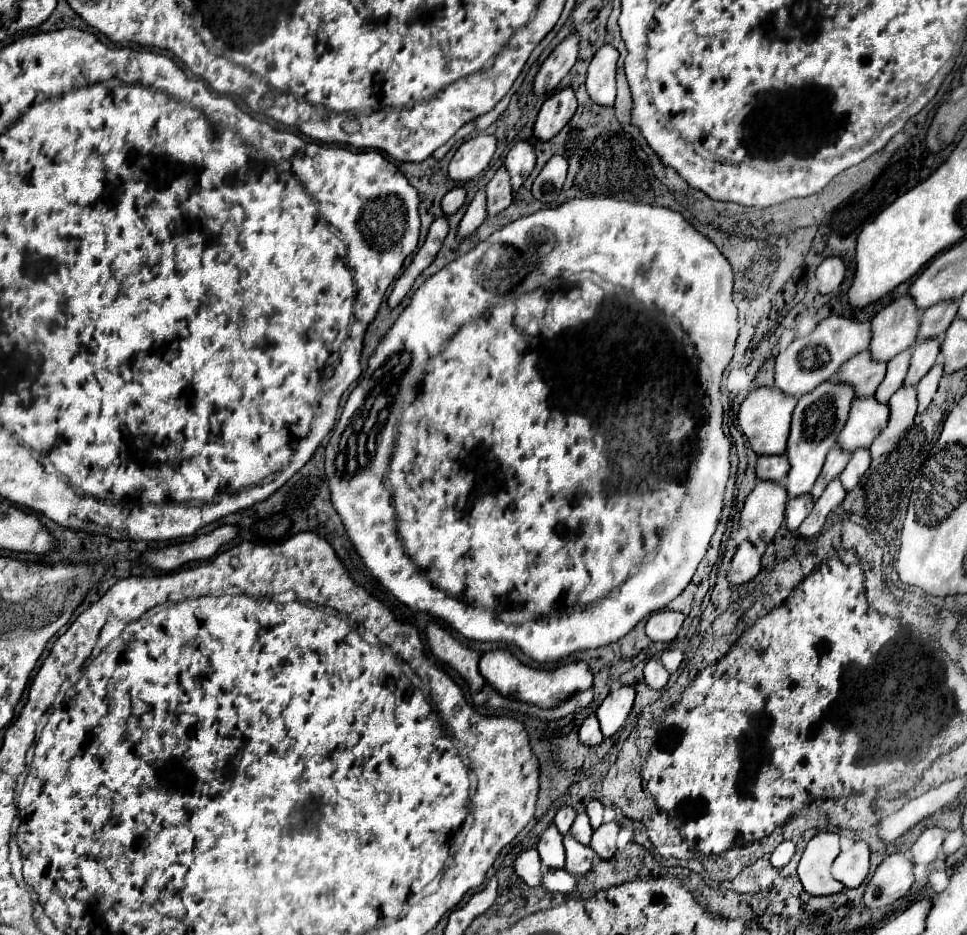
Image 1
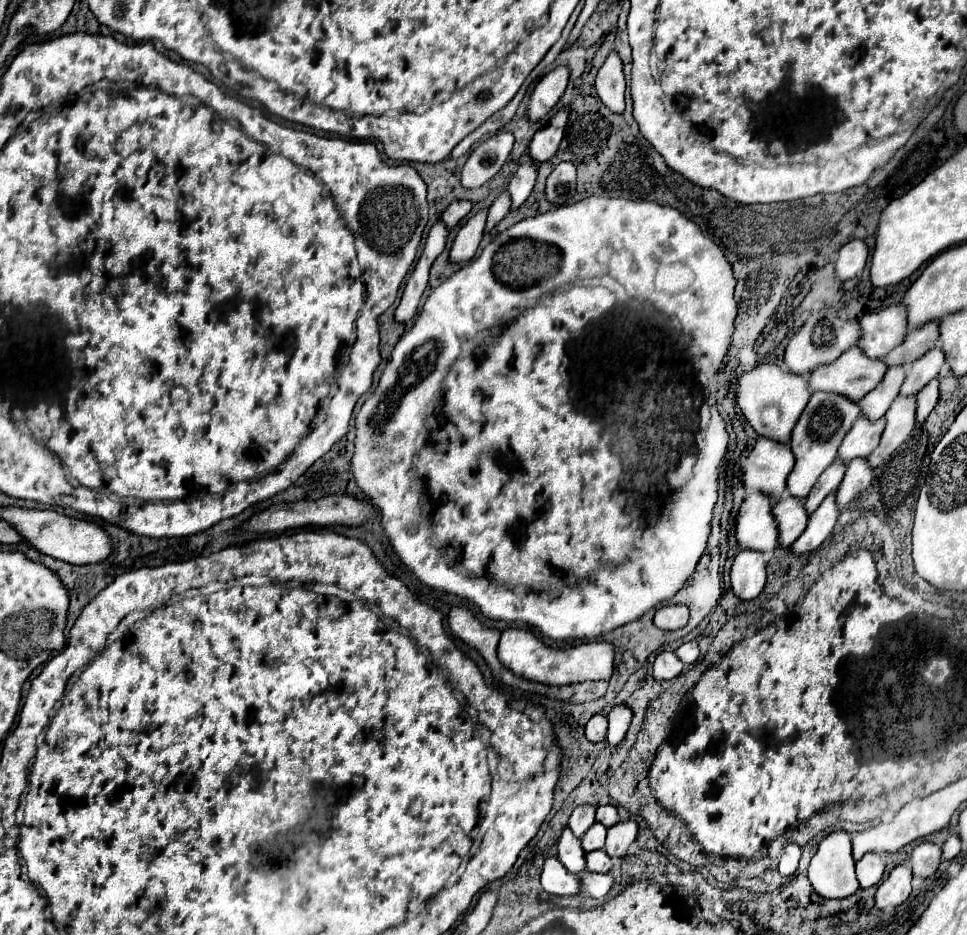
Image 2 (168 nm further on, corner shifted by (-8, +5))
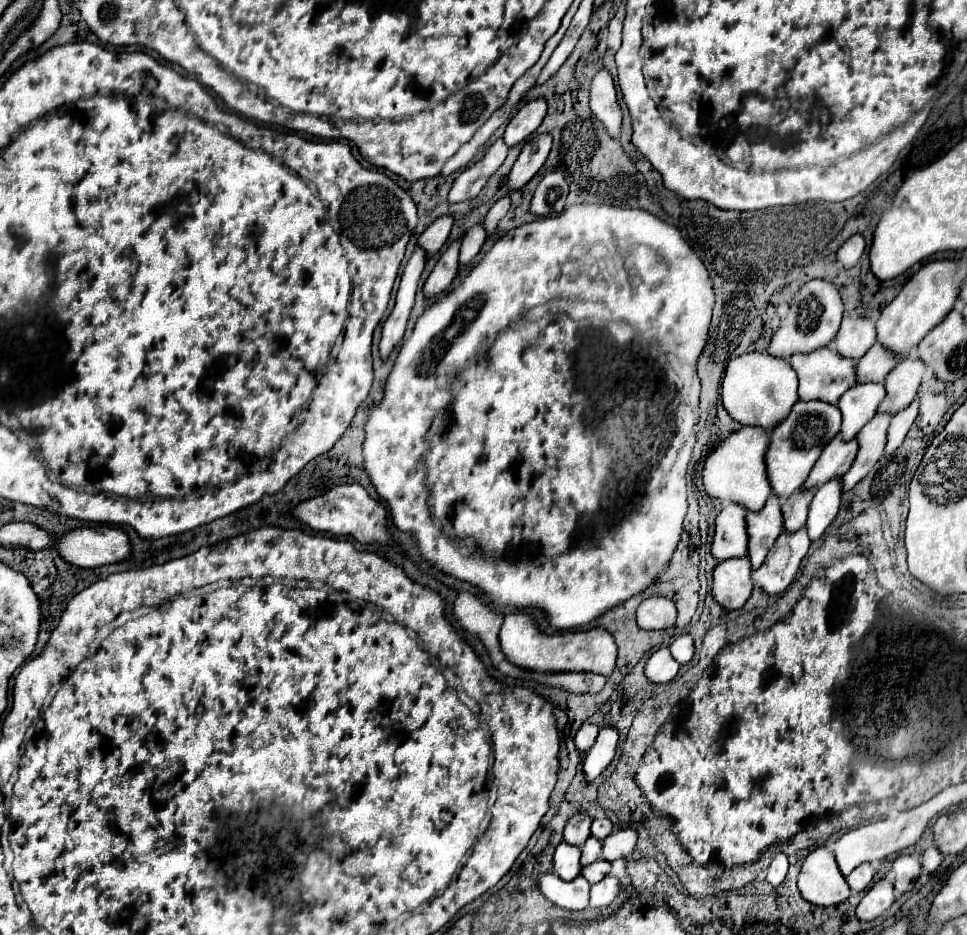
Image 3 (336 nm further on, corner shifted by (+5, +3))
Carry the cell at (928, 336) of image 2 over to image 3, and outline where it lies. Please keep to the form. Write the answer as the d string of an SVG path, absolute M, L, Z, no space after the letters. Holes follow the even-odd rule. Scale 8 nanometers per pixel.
M876 342L864 358L858 360L858 382L884 382L898 360L900 358L894 352Z

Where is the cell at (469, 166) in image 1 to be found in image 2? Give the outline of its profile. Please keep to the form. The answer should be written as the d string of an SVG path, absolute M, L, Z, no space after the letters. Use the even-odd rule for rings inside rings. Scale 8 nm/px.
M497 132L495 136L481 142L463 166L461 172L463 188L479 188L485 182L489 182L507 162L513 142L515 138L511 132Z

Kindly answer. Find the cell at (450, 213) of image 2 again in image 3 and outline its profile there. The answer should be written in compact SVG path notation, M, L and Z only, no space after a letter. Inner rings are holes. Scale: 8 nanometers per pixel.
M442 216L442 218L438 218L436 222L432 222L432 224L420 234L418 244L426 250L428 256L436 254L436 252L442 248L442 244L448 240L452 222L454 222L452 216Z

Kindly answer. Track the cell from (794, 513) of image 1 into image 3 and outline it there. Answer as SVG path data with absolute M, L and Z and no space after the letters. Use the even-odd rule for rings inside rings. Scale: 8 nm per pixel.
M770 496L760 512L748 512L746 514L748 524L748 556L752 560L752 568L758 568L768 550L774 546L776 538L784 532L784 520L780 512L780 500L778 496Z

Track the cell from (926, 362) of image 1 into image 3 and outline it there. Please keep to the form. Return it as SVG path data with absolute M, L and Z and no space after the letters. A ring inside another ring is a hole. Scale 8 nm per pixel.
M902 358L886 378L886 398L878 406L878 412L896 414L906 408L914 400L924 372L926 364L920 358Z

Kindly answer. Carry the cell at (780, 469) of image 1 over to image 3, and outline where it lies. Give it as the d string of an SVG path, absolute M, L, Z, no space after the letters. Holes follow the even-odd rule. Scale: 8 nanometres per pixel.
M742 426L738 432L730 434L722 444L708 456L704 464L704 488L710 496L720 500L730 500L746 506L748 510L762 510L766 498L772 494L768 474L766 474L766 450L770 446L770 436L758 426Z

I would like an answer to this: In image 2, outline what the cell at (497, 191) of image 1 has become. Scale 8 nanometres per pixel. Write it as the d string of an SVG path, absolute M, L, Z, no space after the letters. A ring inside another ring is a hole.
M503 192L499 194L499 198L493 202L493 206L489 208L489 214L487 214L487 224L485 224L485 232L491 232L505 216L507 212L511 210L511 200L509 200L509 194Z

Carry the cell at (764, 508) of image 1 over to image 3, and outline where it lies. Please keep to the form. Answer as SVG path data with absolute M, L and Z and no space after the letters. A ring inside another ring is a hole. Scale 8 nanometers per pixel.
M736 502L724 504L716 518L716 534L712 540L712 556L716 560L748 556L746 508Z

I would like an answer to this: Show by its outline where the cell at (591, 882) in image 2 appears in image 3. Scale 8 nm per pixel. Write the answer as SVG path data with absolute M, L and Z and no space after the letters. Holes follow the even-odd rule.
M606 876L598 884L592 884L590 888L590 906L592 908L604 908L608 906L614 896L620 892L620 882L614 876Z

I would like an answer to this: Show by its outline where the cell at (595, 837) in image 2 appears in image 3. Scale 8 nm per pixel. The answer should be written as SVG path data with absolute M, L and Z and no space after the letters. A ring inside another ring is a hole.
M590 836L590 838L580 846L580 850L582 850L582 864L584 864L584 866L602 858L602 844L600 844L598 838L592 838L592 836Z

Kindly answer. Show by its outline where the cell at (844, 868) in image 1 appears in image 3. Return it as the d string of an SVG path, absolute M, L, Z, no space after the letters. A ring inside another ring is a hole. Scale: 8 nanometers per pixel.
M860 864L858 868L854 868L848 876L846 876L846 882L848 886L854 890L854 892L862 892L868 888L868 884L872 882L874 878L874 868L872 864Z

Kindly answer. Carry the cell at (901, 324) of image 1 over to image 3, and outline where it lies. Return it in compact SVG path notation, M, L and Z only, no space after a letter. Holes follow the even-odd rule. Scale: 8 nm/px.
M842 318L842 326L834 338L836 352L844 358L860 360L876 342L876 324L870 318Z

